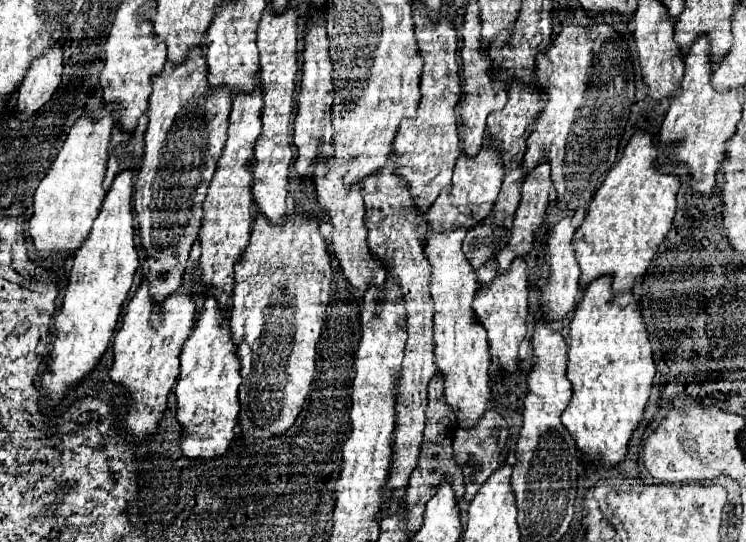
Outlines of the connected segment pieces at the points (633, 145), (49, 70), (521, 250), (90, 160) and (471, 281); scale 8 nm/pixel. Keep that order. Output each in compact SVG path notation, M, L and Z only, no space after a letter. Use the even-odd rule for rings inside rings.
M648 131L632 135L622 159L610 169L602 187L594 193L586 219L574 233L582 287L600 275L612 275L612 291L626 293L636 283L636 277L648 271L658 245L670 231L676 213L676 193L680 189L678 175L660 173L658 169L656 159L662 147L664 145L656 143Z
M56 41L40 57L32 59L20 87L18 87L18 111L22 119L38 111L58 89L62 77L62 45Z
M544 159L542 163L538 163L530 173L528 177L524 179L524 185L522 185L522 201L520 201L520 207L514 215L514 223L510 229L506 229L506 237L504 237L504 243L496 255L496 261L498 261L498 271L504 271L504 267L508 267L508 263L512 263L512 259L516 259L516 255L526 255L534 243L534 239L540 235L540 227L544 223L544 215L546 215L546 209L548 209L548 203L550 203L550 187L552 187L552 179L550 179L550 163L548 159Z
M84 113L68 131L68 137L50 171L42 177L34 193L34 213L30 219L30 237L40 257L46 259L70 255L86 239L92 219L96 219L96 211L100 211L100 203L104 199L102 183L108 163L112 127L112 115L106 115L104 119L92 119L90 113Z
M454 227L448 231L428 229L424 239L424 255L432 265L430 291L434 297L434 359L438 371L444 375L446 401L454 407L460 427L470 427L482 413L490 407L490 353L486 329L476 319L472 309L472 299L478 287L472 265L462 253L462 241L466 237L464 227Z

